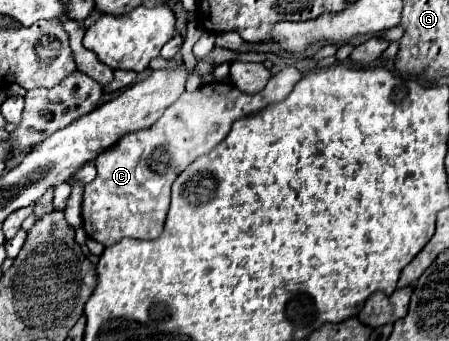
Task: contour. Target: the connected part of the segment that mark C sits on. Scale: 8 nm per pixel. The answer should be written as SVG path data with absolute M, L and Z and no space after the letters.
M284 68L274 74L266 88L258 94L244 94L230 82L204 84L198 90L184 92L148 130L126 134L96 158L98 176L84 188L82 224L88 238L112 246L130 236L138 240L154 240L162 234L170 204L170 186L178 174L190 166L198 156L208 154L218 142L226 138L232 122L260 112L268 104L284 100L302 72Z

